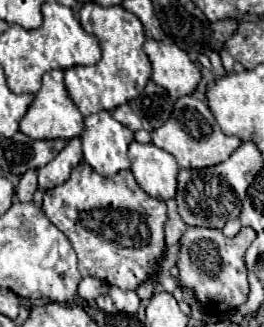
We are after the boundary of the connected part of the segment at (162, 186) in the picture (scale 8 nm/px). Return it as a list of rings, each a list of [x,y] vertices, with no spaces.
[[[132,143],[130,149],[128,149],[128,155],[130,155],[130,161],[132,161],[132,173],[136,177],[136,183],[154,199],[162,199],[162,201],[168,201],[168,199],[174,199],[174,191],[178,191],[178,163],[176,159],[166,153],[164,149],[148,143],[148,145],[142,145],[142,143]]]

